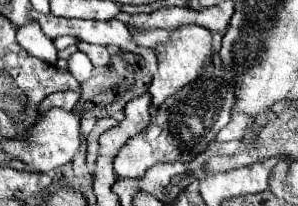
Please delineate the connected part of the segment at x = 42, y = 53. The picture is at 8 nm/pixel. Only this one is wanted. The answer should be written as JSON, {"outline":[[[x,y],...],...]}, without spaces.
{"outline":[[[20,27],[18,29],[18,43],[28,51],[28,55],[34,55],[50,65],[56,63],[56,47],[52,45],[52,41],[42,33],[40,27]]]}

